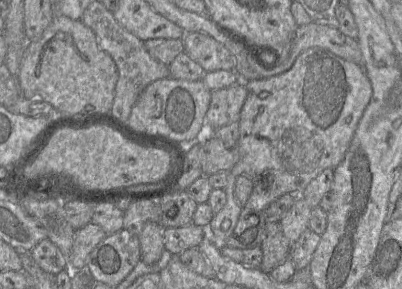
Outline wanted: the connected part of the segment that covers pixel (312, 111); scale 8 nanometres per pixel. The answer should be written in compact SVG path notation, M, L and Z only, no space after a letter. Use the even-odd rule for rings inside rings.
M309 48L308 50L302 52L301 54L298 55L291 68L281 74L264 79L241 82L244 82L245 84L247 90L247 97L241 109L239 119L239 138L238 138L239 159L237 163L234 165L234 167L228 172L228 181L226 187L224 188L224 191L227 195L226 204L221 211L214 214L214 217L210 222L210 228L213 232L214 237L219 243L224 244L225 241L232 235L237 225L239 216L243 210L249 209L256 211L264 211L272 202L274 202L284 194L300 195L307 187L307 185L325 169L328 168L335 169L344 159L345 154L352 141L355 130L357 128L357 125L359 123L359 120L361 119L363 112L367 105L369 104L372 97L372 86L363 67L355 63L349 62L347 60L344 60L334 55L330 51L321 48ZM240 176L245 176L251 179L253 184L252 193L244 205L241 205L241 203L235 197L235 185L238 177Z

